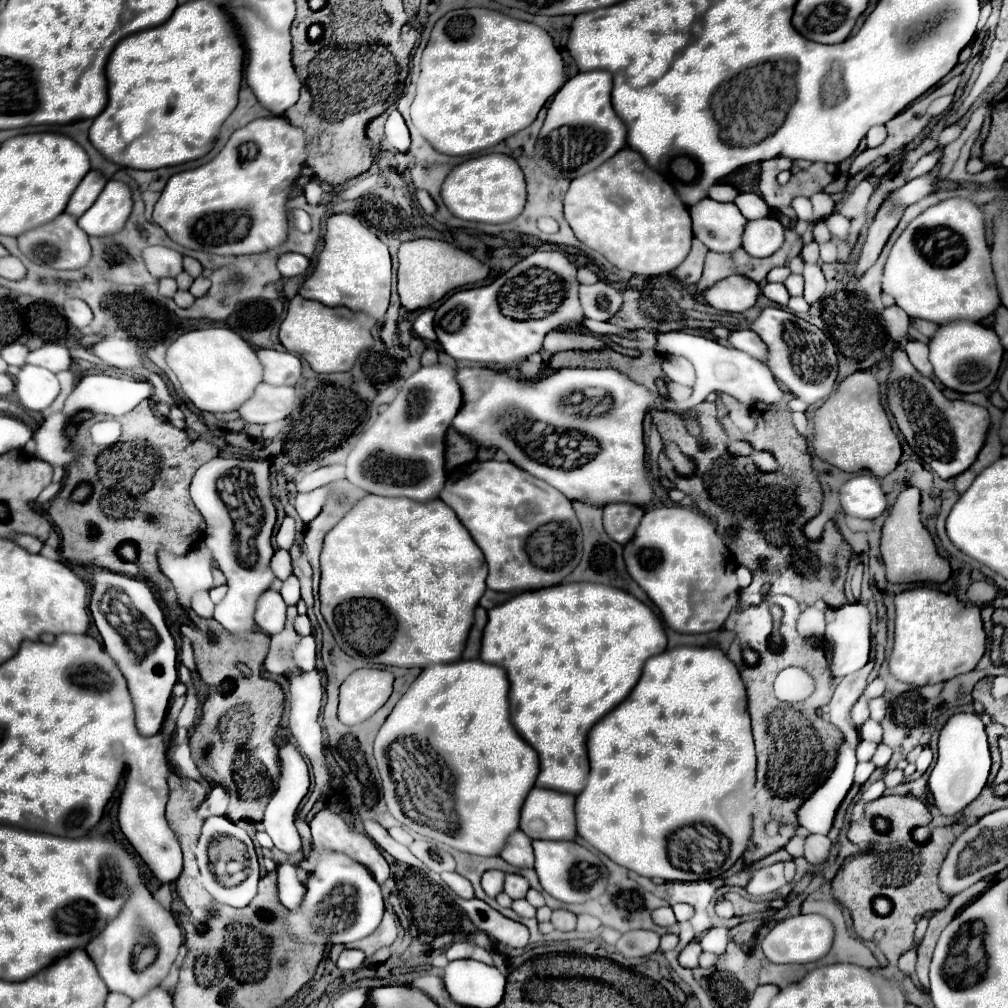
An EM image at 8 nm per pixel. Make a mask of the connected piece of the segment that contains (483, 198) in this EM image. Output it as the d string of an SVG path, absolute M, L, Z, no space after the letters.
M484 154L456 166L442 184L442 200L448 210L472 222L504 224L522 214L526 204L526 182L520 166L506 154Z

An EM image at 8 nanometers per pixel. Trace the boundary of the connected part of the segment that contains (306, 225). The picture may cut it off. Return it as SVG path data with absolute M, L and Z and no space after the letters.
M294 210L294 224L296 224L296 228L302 230L302 232L310 232L310 230L312 230L310 216L308 216L304 210Z

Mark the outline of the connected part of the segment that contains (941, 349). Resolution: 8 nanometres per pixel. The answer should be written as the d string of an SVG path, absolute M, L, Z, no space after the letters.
M956 320L952 324L938 326L936 334L930 338L930 362L934 366L936 378L956 392L982 392L986 390L998 374L1004 348L998 340L998 334L992 328L986 328L972 320Z

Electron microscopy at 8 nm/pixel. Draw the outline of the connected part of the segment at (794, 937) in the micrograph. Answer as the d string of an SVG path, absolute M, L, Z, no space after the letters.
M800 914L800 916L790 916L790 918L778 922L764 938L762 948L764 948L766 958L774 964L794 964L794 962L808 964L808 962L816 962L816 960L824 958L832 948L832 940L834 940L834 926L826 916Z

